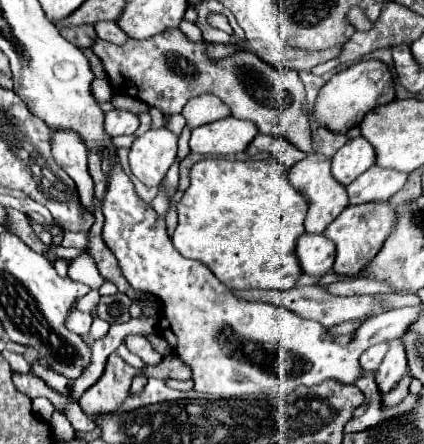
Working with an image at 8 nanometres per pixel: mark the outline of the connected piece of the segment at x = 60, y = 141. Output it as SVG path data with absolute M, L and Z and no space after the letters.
M50 129L50 147L52 147L54 161L78 185L82 205L88 211L94 211L94 205L92 205L94 185L92 185L92 177L88 175L88 167L86 167L88 149L86 149L86 145L82 145L82 137L78 137L78 133L70 133L70 129L68 131Z

